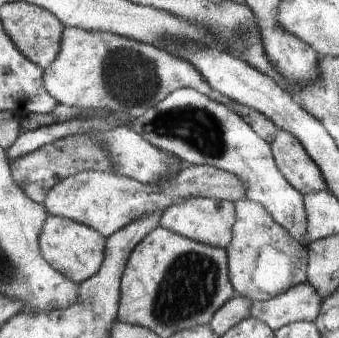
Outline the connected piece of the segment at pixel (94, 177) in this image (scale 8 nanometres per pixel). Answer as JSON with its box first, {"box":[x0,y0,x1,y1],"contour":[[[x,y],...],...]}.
{"box":[44,165,247,238],"contour":[[[188,165],[176,177],[155,184],[143,184],[115,172],[85,171],[53,187],[44,205],[48,215],[87,225],[109,238],[137,219],[165,213],[175,203],[197,197],[237,203],[247,198],[247,187],[237,175],[214,166]]]}

